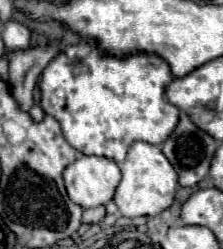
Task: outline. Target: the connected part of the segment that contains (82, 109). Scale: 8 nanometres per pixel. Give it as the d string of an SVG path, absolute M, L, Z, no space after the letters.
M79 41L75 45L67 45L65 51L53 57L43 69L39 79L41 109L59 121L63 137L73 149L81 151L83 155L101 155L115 163L121 163L131 143L147 141L153 145L161 145L175 129L179 121L179 109L165 97L165 87L171 79L173 75L167 61L155 53L139 51L125 57L115 57L103 53L97 45L91 45L89 41Z

